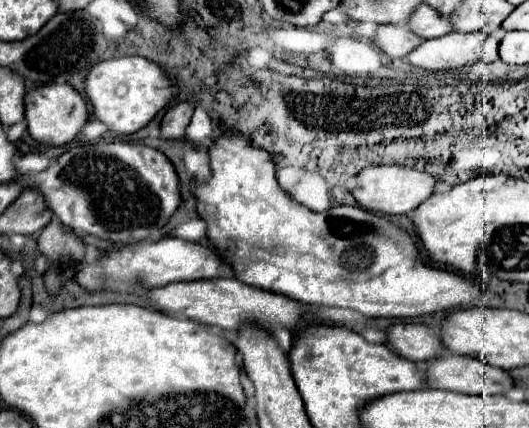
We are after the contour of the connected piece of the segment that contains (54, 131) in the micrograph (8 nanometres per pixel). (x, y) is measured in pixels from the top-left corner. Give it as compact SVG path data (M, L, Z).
M69 83L43 85L37 89L31 89L25 95L25 119L27 119L29 135L35 141L39 141L39 143L49 141L51 145L67 145L89 123L89 107L87 107L85 97L75 87L71 87Z

